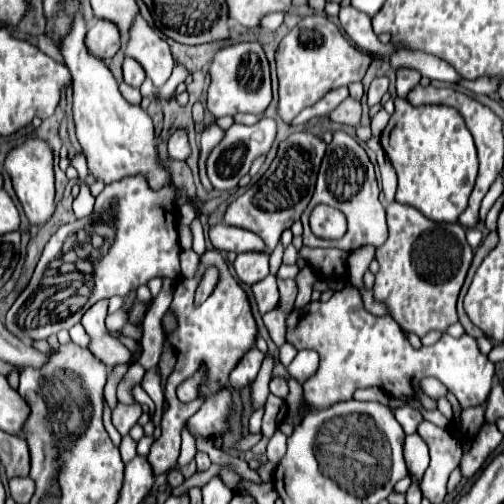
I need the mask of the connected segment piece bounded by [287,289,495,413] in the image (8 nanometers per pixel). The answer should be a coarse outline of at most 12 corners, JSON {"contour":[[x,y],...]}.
{"contour":[[357,289],[287,317],[287,341],[321,357],[305,413],[379,387],[437,409],[439,379],[463,409],[495,373],[471,335],[413,349]]}

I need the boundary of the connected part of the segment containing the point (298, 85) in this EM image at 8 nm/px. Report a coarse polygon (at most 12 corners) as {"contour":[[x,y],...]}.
{"contour":[[327,17],[301,19],[275,53],[277,115],[291,123],[373,55]]}

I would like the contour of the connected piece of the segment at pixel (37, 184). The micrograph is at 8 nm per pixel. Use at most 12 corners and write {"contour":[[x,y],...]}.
{"contour":[[33,137],[5,171],[31,225],[55,211],[53,151]]}

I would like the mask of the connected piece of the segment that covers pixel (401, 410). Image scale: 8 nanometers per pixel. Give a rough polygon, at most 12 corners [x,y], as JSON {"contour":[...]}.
{"contour":[[395,407],[393,415],[407,435],[417,431],[423,421],[417,409]]}

